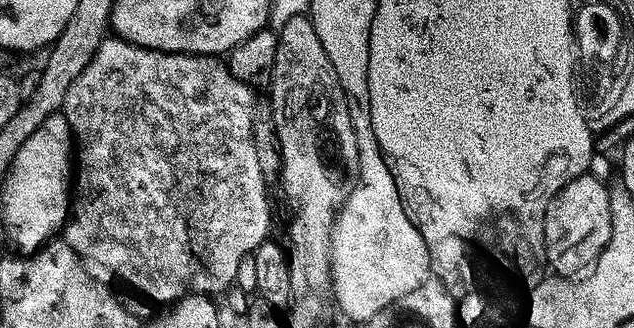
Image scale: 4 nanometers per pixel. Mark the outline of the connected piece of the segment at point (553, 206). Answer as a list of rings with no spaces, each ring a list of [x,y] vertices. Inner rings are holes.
[[[585,173],[562,189],[550,203],[544,222],[544,244],[547,264],[559,278],[575,280],[595,270],[613,235],[611,188],[603,181]],[[572,279],[572,280],[571,280]]]

